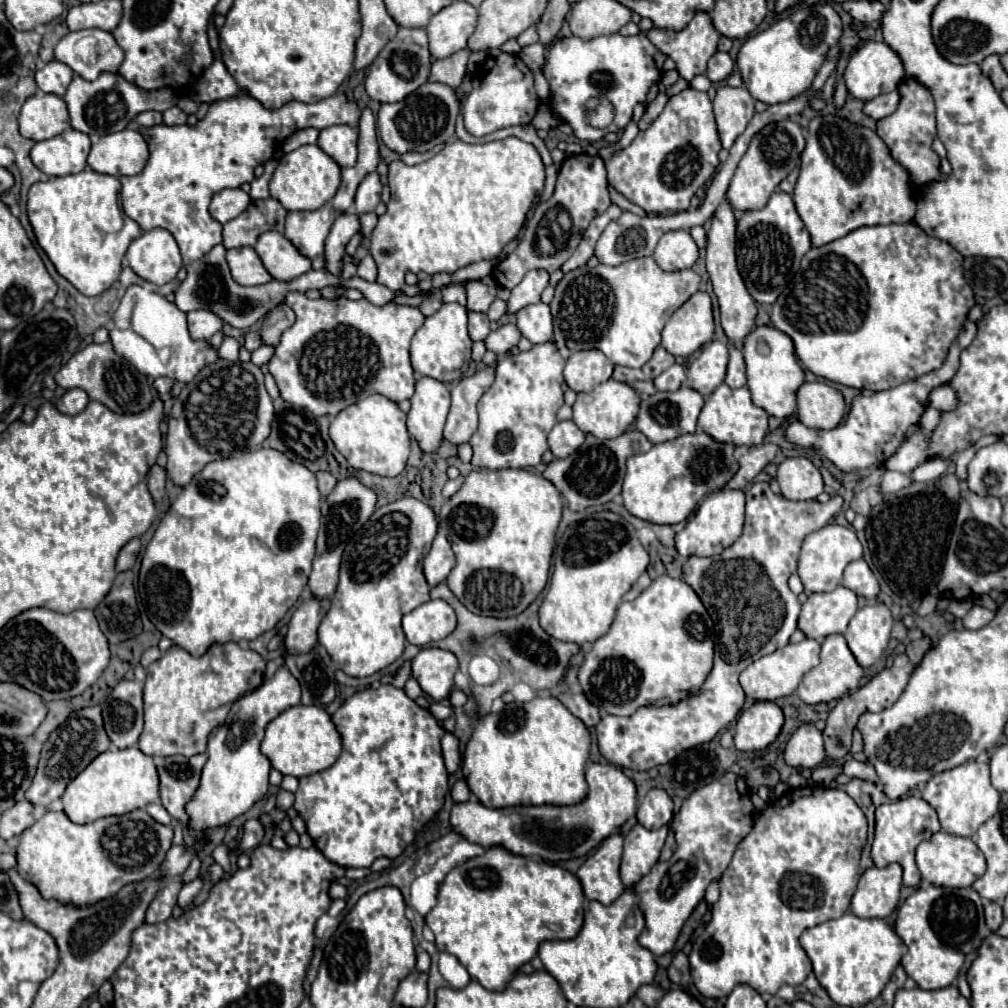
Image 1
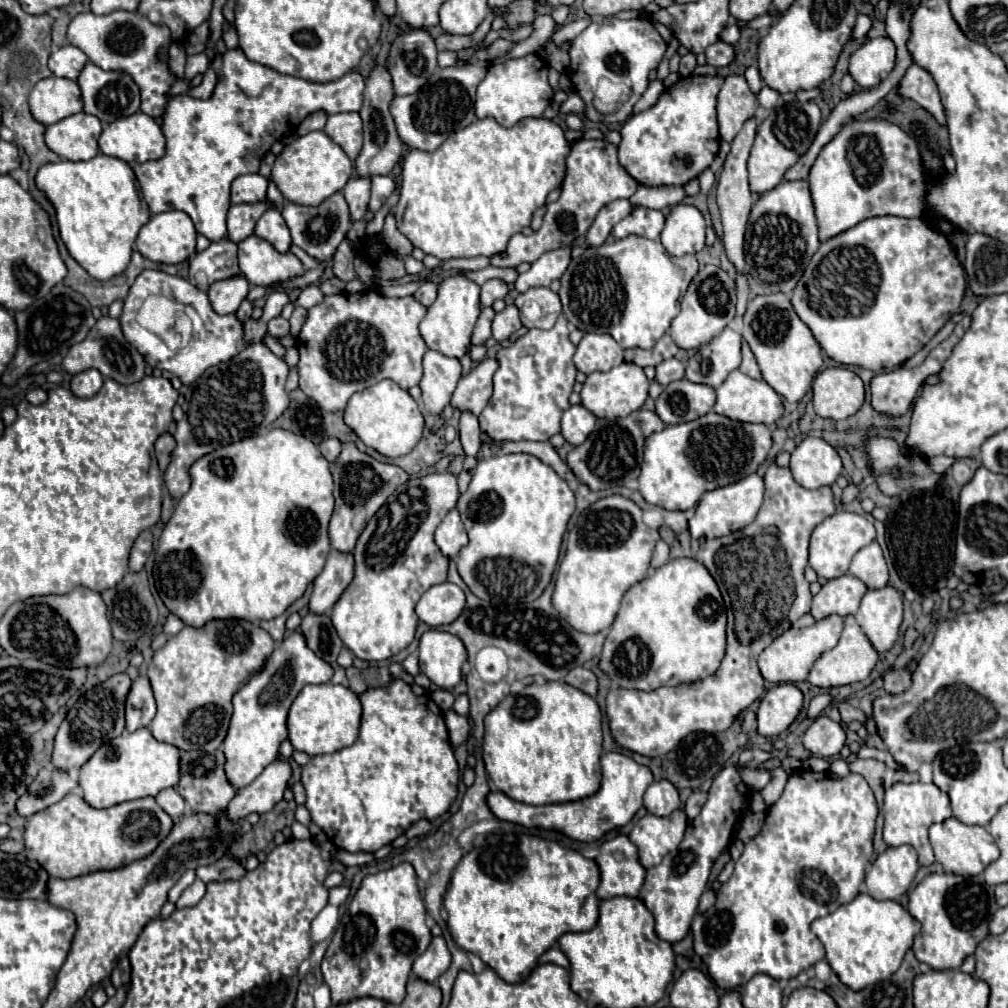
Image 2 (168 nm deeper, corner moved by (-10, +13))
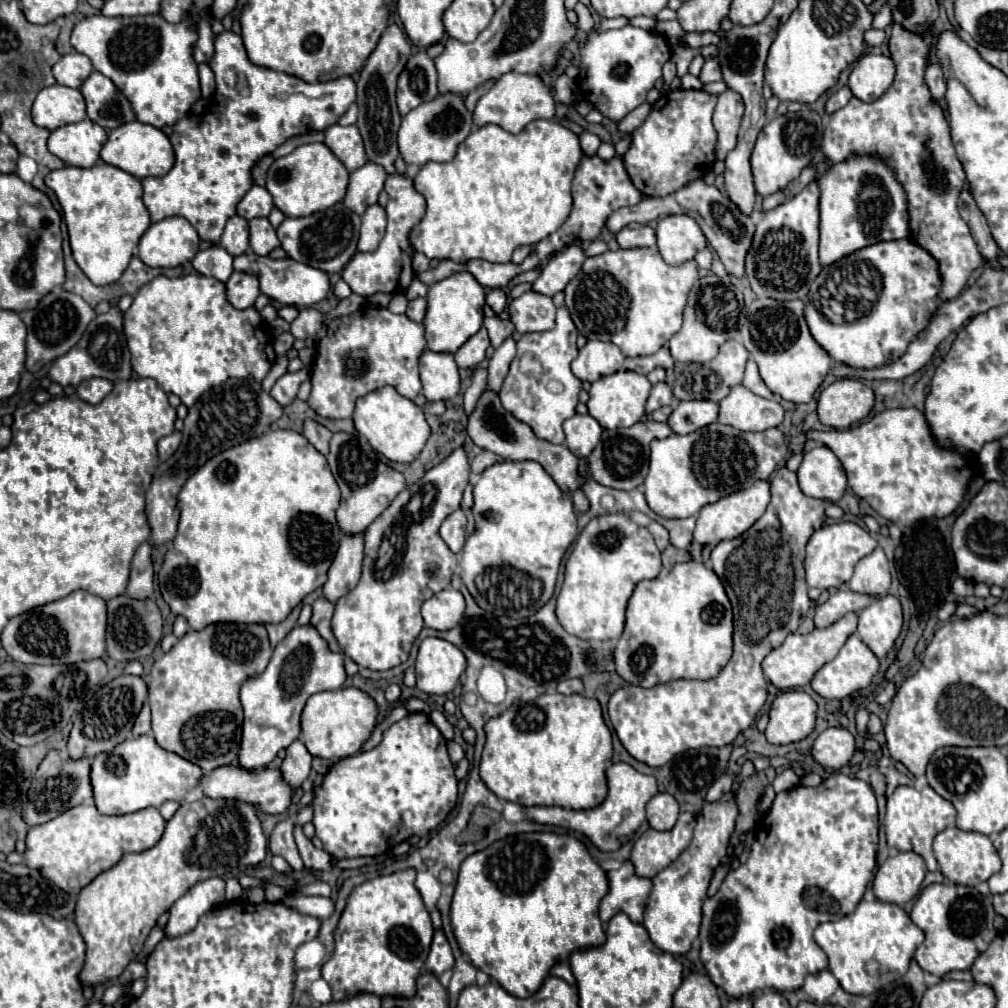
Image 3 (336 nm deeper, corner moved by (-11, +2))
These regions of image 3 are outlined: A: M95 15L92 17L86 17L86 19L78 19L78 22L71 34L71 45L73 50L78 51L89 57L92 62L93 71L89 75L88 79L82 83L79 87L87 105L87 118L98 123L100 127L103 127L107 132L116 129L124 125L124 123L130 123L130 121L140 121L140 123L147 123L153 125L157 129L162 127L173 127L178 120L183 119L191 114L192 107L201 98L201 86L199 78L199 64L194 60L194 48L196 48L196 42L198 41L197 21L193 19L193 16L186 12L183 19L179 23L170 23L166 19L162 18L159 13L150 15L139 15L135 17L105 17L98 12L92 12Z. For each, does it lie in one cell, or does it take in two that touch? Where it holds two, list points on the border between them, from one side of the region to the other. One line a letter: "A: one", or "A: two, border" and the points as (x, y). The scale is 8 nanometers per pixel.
A: two, border (93, 70), (98, 70), (107, 76), (125, 96), (132, 107), (135, 119)

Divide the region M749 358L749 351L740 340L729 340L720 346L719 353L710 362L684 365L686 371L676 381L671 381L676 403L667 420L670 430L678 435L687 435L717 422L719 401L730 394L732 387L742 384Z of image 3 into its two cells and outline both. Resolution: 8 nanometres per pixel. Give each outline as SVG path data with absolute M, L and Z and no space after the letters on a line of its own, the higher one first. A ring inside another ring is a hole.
M729 340L720 346L719 353L710 362L684 365L683 368L686 371L676 381L671 381L675 402L686 400L722 401L730 394L732 387L742 384L749 358L749 351L746 350L740 340Z
M686 400L674 404L667 420L672 432L687 435L717 422L719 402L708 400Z

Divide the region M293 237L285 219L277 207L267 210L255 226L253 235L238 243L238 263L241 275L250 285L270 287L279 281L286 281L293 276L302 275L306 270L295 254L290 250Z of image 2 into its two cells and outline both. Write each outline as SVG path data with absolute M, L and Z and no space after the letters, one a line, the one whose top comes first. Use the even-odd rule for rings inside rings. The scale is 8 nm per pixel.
M277 207L270 208L257 220L254 233L267 240L277 252L281 253L289 252L289 246L293 242L289 227Z
M255 233L238 243L238 263L241 275L250 285L257 286L270 287L306 272L295 254L277 252L271 243Z

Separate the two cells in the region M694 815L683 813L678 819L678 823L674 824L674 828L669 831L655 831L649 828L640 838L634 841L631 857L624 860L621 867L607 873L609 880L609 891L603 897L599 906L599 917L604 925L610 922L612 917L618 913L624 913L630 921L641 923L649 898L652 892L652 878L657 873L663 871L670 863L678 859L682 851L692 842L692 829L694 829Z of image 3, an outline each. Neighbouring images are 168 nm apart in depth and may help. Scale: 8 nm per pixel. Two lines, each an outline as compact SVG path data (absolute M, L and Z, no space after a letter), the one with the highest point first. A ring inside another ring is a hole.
M683 813L669 831L655 831L649 828L640 838L634 841L631 861L636 876L652 880L670 863L678 859L682 851L692 842L694 815Z
M624 860L621 867L607 873L609 891L599 906L599 917L604 925L618 913L624 913L630 921L641 923L652 892L652 881L638 877L631 861Z

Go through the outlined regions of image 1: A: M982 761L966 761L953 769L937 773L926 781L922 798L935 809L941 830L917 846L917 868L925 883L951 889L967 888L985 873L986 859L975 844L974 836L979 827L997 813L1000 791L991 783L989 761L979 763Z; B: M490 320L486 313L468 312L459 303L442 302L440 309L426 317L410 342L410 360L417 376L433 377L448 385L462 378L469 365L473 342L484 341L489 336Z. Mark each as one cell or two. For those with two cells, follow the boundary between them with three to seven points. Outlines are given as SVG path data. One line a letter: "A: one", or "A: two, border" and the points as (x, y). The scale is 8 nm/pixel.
A: two, border (941, 830), (957, 835), (973, 838)
B: two, border (468, 312), (467, 332), (474, 341)

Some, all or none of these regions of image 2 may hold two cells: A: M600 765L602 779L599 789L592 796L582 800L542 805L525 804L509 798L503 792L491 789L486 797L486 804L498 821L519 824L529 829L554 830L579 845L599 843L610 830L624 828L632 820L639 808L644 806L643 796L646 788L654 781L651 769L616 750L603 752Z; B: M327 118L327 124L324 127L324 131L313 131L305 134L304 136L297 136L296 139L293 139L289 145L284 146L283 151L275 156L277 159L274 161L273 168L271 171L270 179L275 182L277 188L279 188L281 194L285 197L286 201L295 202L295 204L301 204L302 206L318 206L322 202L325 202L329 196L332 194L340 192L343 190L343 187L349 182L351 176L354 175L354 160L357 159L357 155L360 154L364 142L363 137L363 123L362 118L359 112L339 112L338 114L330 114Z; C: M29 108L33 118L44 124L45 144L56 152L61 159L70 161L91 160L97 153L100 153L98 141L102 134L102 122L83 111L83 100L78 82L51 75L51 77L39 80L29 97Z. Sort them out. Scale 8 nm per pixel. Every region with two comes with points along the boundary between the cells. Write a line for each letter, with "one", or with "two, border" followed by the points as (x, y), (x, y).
A: one
B: two, border (324, 130), (339, 146), (353, 161)
C: two, border (82, 111), (63, 117), (45, 126)

